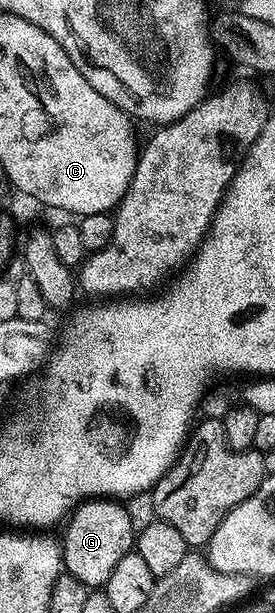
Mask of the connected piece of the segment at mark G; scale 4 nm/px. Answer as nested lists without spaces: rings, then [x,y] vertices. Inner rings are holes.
[[[85,499],[85,500],[82,500],[80,504],[78,504],[76,508],[74,508],[72,512],[68,514],[67,520],[64,522],[64,525],[66,524],[65,537],[62,536],[60,538],[61,560],[63,562],[64,572],[70,573],[71,575],[75,575],[75,579],[79,579],[79,583],[88,585],[90,590],[93,590],[93,591],[100,590],[107,583],[107,579],[111,579],[111,571],[115,571],[115,567],[119,567],[119,559],[123,559],[123,555],[127,555],[134,548],[135,525],[133,529],[133,517],[121,505],[124,505],[124,504],[122,504],[122,502],[117,499]]]

